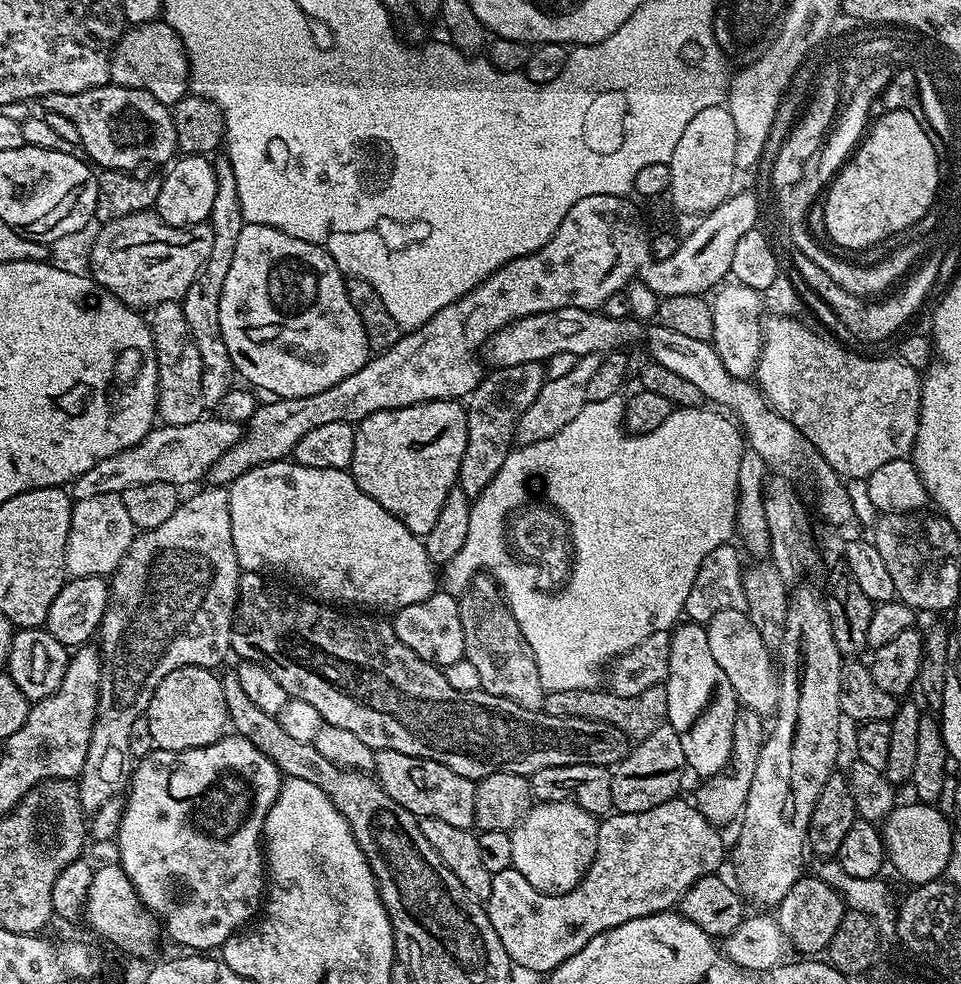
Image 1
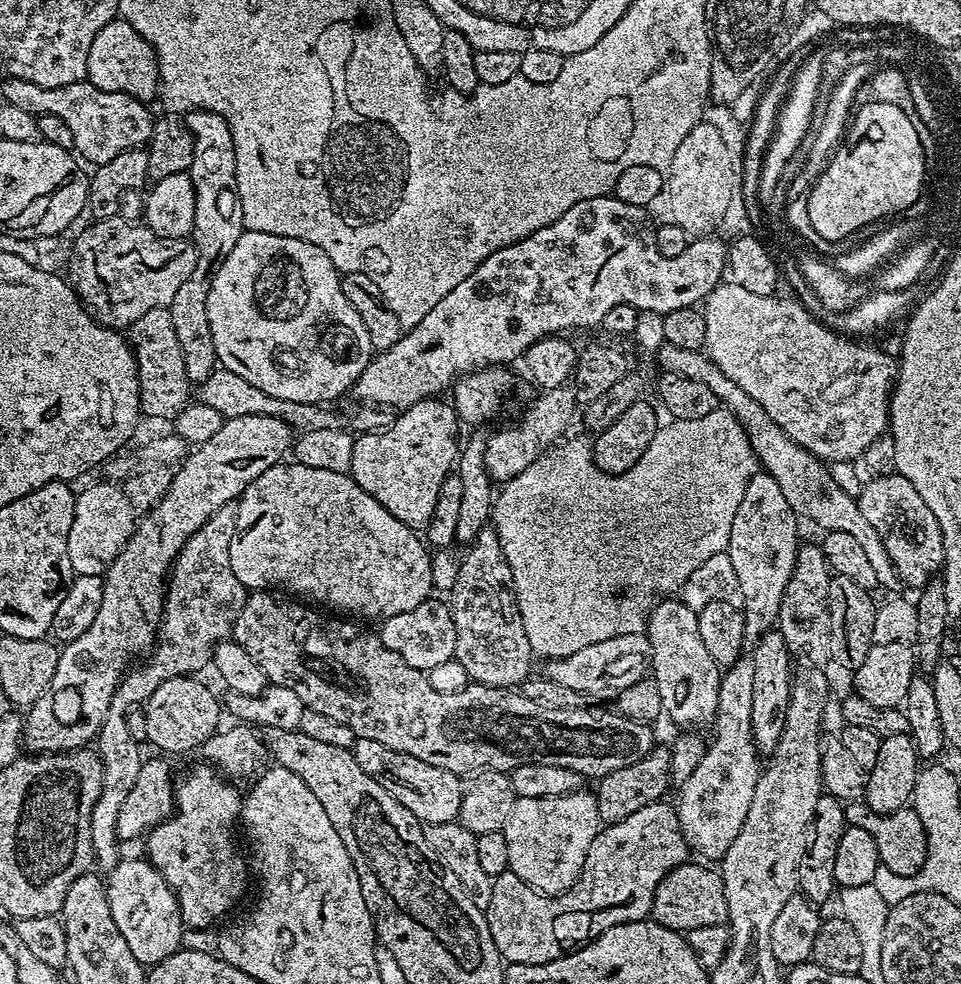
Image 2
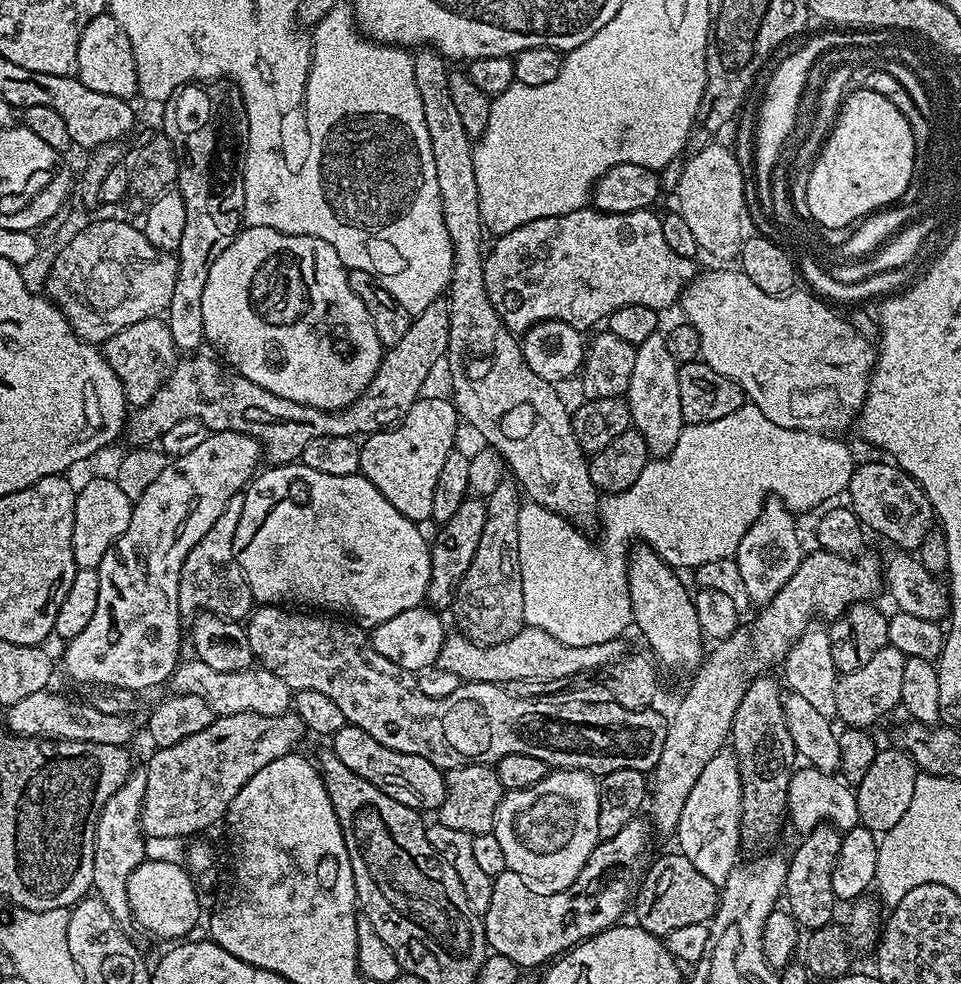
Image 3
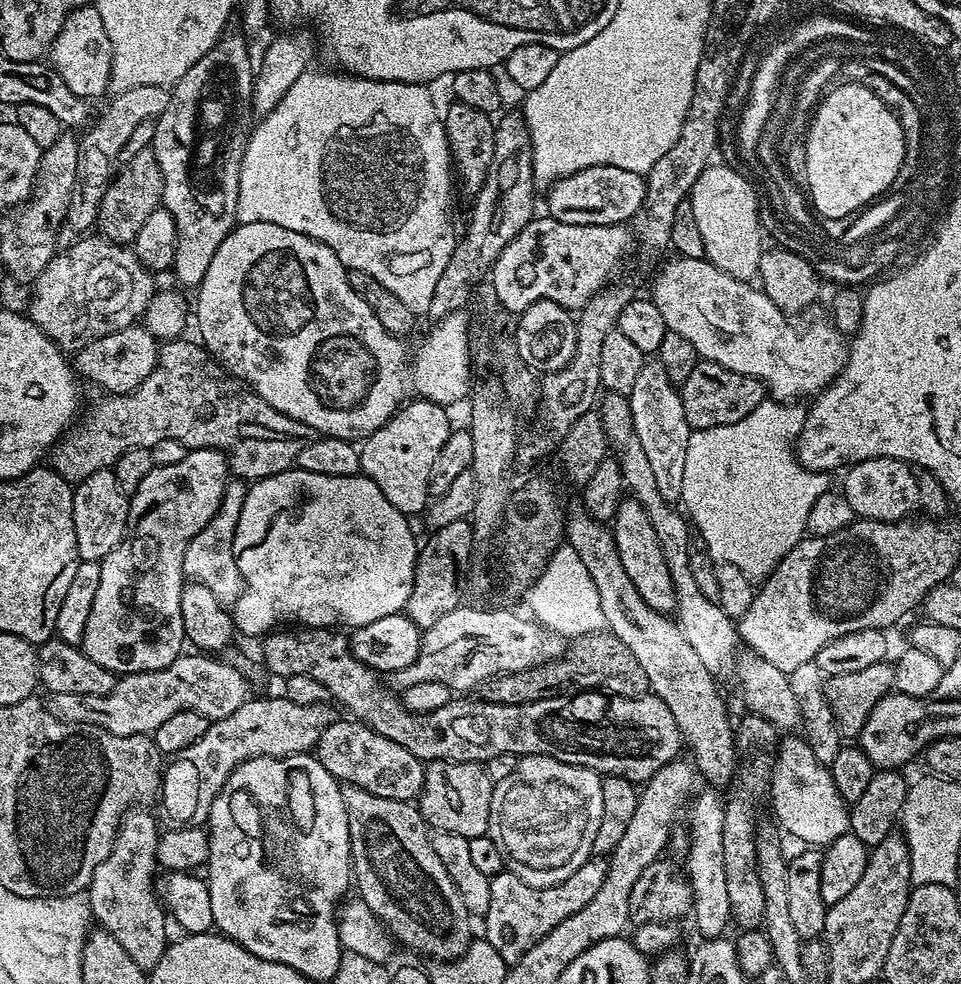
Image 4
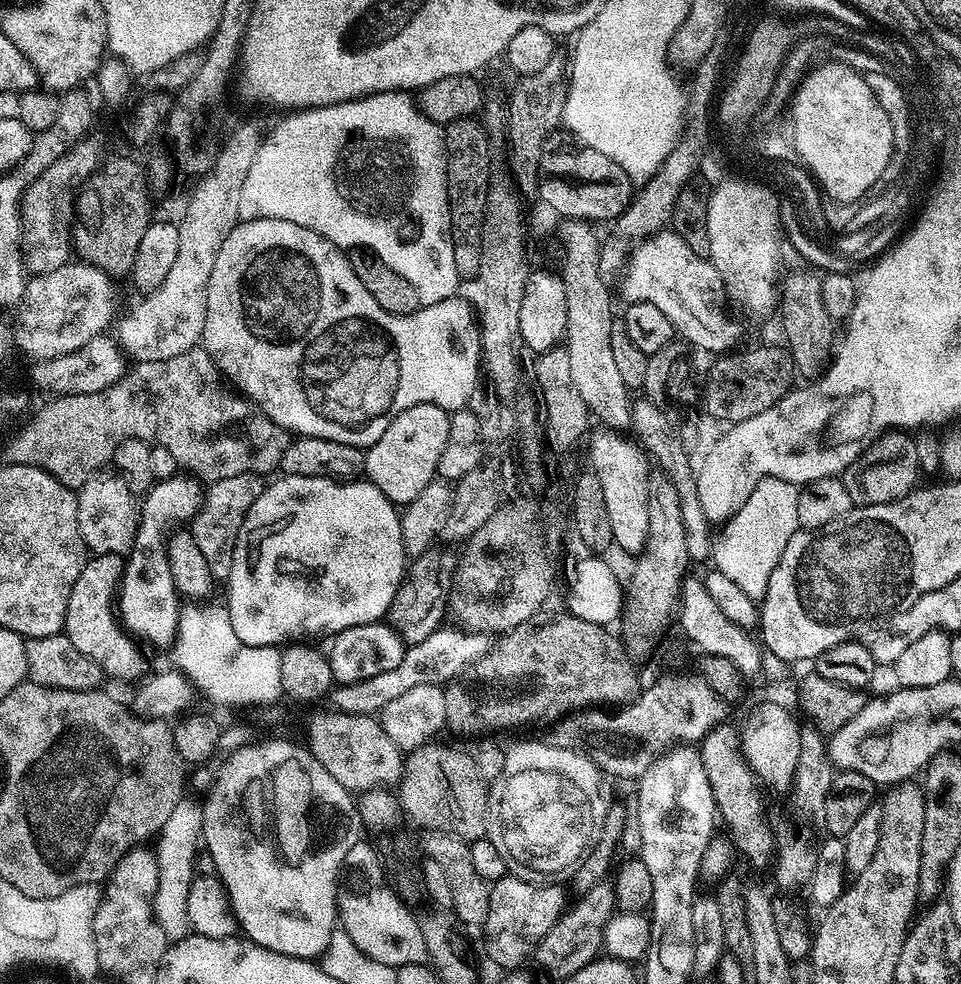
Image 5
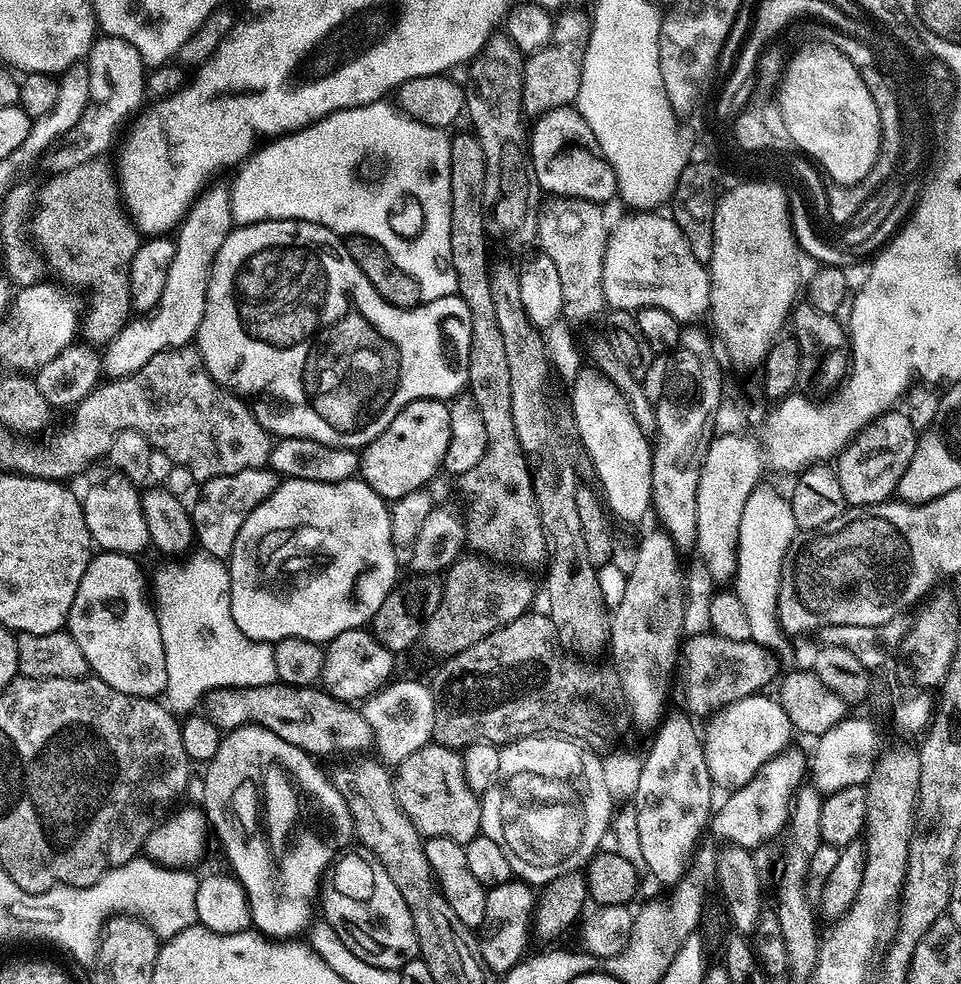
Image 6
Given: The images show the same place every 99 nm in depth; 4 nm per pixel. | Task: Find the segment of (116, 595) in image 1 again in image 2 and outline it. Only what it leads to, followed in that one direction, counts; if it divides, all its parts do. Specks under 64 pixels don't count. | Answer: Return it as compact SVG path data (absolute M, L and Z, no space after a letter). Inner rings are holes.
M230 503L222 506L222 510L213 514L186 541L176 555L176 563L172 565L166 581L164 619L160 621L158 643L147 659L121 680L112 704L108 707L108 714L98 737L98 755L104 763L104 785L90 814L92 855L104 870L115 868L116 863L122 859L118 814L122 811L122 802L126 802L126 794L130 794L130 789L138 779L142 763L141 745L128 729L128 711L147 702L150 694L154 694L154 690L158 690L162 682L175 676L200 674L204 667L207 669L212 663L213 648L221 640L232 636L232 627L236 625L238 614L242 614L242 606L249 598L249 589L238 582L234 566L230 566L230 542L235 533L236 504Z

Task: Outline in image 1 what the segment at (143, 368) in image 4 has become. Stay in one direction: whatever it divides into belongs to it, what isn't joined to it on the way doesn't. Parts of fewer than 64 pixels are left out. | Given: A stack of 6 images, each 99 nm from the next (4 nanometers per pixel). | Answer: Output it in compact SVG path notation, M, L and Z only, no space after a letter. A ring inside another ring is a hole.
M167 300L151 309L147 317L148 327L152 329L152 340L156 344L156 365L158 366L158 382L156 383L156 414L164 424L186 426L190 422L198 422L205 415L206 409L202 398L202 358L198 354L198 346L194 346L194 338L190 334L190 326L186 326L184 311L178 300Z

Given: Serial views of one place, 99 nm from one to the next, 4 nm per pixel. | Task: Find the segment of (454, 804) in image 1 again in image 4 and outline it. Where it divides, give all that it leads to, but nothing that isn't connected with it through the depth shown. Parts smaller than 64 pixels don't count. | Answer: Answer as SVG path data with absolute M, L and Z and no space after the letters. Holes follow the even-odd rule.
M337 718L321 734L314 755L326 766L334 779L344 784L353 784L365 788L378 798L415 801L424 785L425 765L410 750L398 746L390 738L378 734L373 728L355 718Z

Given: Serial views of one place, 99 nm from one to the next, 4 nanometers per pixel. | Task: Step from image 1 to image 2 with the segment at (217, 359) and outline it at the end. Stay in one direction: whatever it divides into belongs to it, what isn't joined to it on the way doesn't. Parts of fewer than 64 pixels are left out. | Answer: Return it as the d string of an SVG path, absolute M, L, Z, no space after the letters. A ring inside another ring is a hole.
M192 110L189 113L186 123L194 142L190 175L196 190L194 230L190 239L196 246L196 261L190 278L186 278L178 294L174 294L170 311L174 318L174 330L178 330L178 346L182 346L186 374L189 381L198 386L206 378L210 378L210 374L218 367L214 334L210 334L210 317L206 314L206 298L210 298L212 279L216 277L216 271L228 259L230 250L234 250L234 242L238 242L246 229L240 196L232 190L236 187L236 151L228 119L216 112L203 110Z

